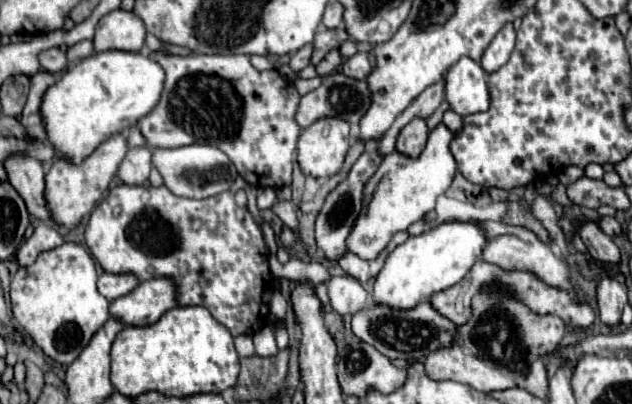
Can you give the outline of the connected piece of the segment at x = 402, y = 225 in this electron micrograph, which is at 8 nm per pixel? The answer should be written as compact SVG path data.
M439 123L435 129L429 131L429 141L417 159L407 157L399 151L391 151L383 159L381 167L371 179L371 181L377 181L377 187L369 201L369 209L359 215L349 235L351 253L359 255L361 259L375 259L387 247L387 243L397 231L407 229L413 221L421 219L427 211L435 209L437 197L445 193L441 191L441 183L451 183L457 173L455 159L449 151L451 135L443 135L441 125L445 123Z

